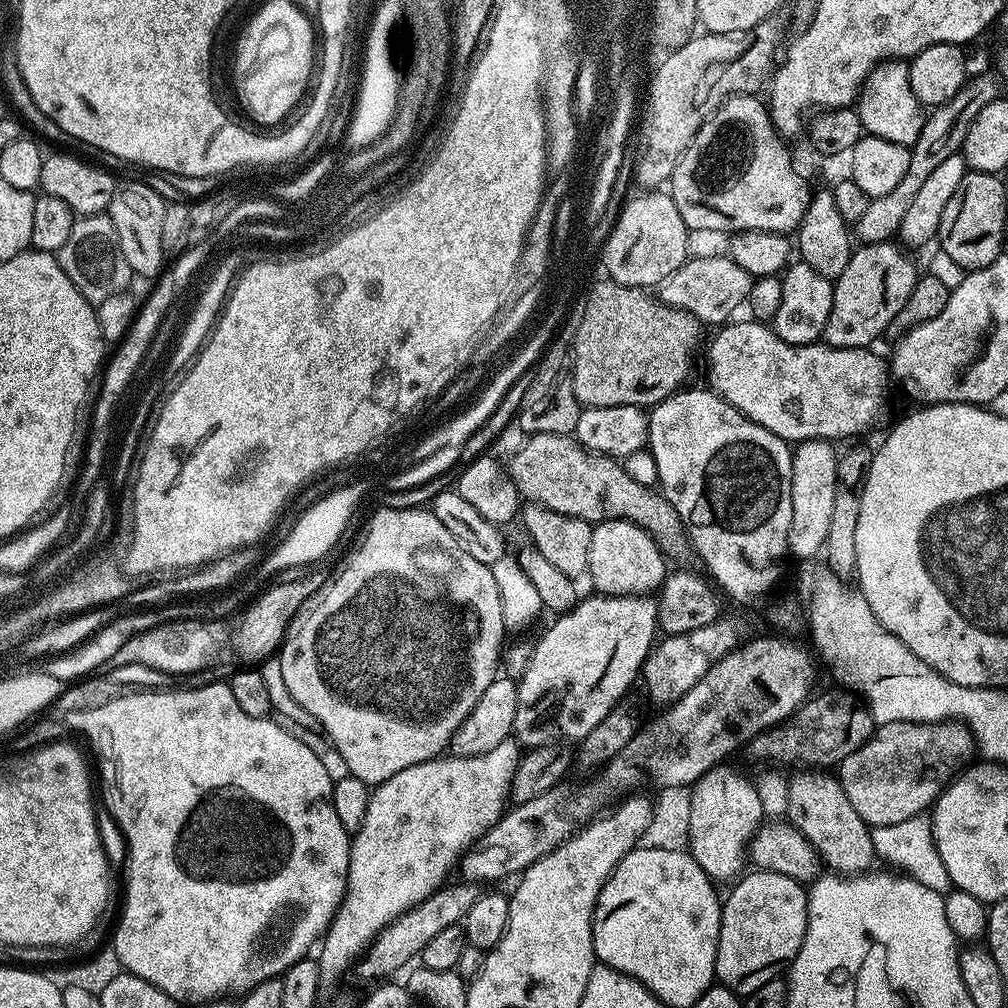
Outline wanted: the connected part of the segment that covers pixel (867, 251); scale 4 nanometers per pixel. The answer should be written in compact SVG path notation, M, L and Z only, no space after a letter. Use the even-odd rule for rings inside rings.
M889 242L860 244L853 251L846 270L842 270L832 286L830 318L826 318L823 343L831 348L867 348L887 333L894 314L906 306L906 298L910 298L910 290L914 290L918 279L915 266L899 250Z

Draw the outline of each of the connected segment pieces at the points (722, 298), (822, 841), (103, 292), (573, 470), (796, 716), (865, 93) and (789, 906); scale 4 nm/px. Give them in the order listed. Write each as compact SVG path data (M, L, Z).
M727 254L720 256L696 256L685 260L684 265L674 274L664 278L657 284L657 297L664 303L681 308L701 321L720 320L728 322L733 319L732 311L743 305L752 289L753 277L738 262L734 262Z
M802 770L789 779L790 802L787 819L816 847L821 861L828 864L836 874L863 874L873 867L876 851L872 845L869 825L850 806L846 790L842 790L839 779L828 770Z
M107 214L77 218L74 230L70 230L70 238L66 238L64 245L54 255L66 278L74 282L78 294L82 294L82 298L86 298L86 302L93 306L125 291L128 283L134 280L130 262L126 262L126 254L122 254L122 246L118 246L118 230L114 230L114 222Z
M538 432L525 440L528 441L517 450L510 463L510 471L512 481L527 503L528 500L532 504L540 503L560 516L576 520L572 522L583 522L588 526L598 525L603 520L629 520L650 534L669 561L677 560L680 563L677 565L684 566L688 559L693 559L692 541L682 518L678 518L678 510L674 510L655 487L636 482L619 459L589 452L571 435Z
M851 691L824 692L804 701L783 724L761 732L750 741L750 749L762 759L781 765L804 762L806 766L836 766L872 736L872 713Z
M900 58L882 60L872 68L860 87L854 107L860 116L861 129L867 135L886 138L905 146L911 146L916 141L926 115L918 98L914 98L914 90L910 90L908 64Z
M752 870L749 876L741 875L732 886L732 893L728 897L726 895L723 897L720 909L716 980L723 987L735 992L737 996L747 998L754 990L777 979L798 954L802 946L802 938L806 938L808 893L801 881L790 878L786 874L767 870Z

